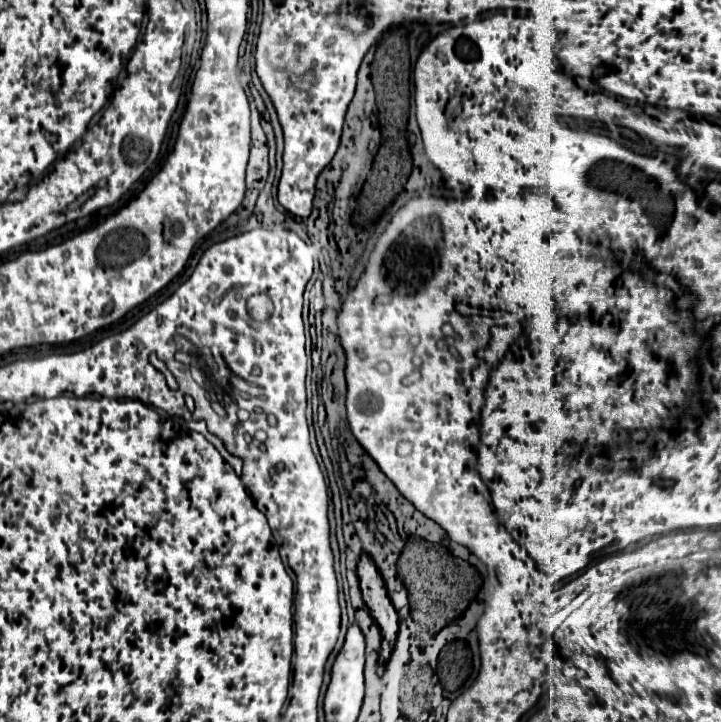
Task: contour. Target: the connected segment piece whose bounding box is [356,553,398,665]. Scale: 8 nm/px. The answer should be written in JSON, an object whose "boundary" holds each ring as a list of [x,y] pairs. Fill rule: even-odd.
{"boundary":[[[362,553],[358,559],[358,567],[356,567],[356,575],[358,575],[358,585],[362,591],[362,601],[368,609],[368,613],[372,615],[372,619],[376,621],[380,635],[382,635],[382,647],[380,647],[380,663],[384,665],[396,645],[396,635],[398,635],[398,613],[386,593],[384,587],[384,579],[380,575],[380,571],[376,569],[374,561]]]}

